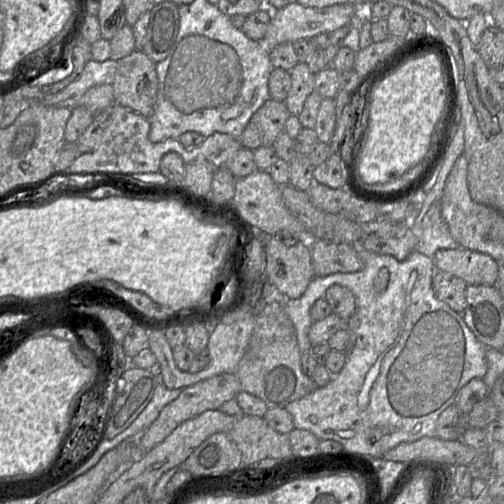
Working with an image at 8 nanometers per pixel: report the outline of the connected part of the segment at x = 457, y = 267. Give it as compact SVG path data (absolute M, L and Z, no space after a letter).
M458 245L437 250L433 259L436 269L460 277L467 285L497 285L498 264L488 254Z

